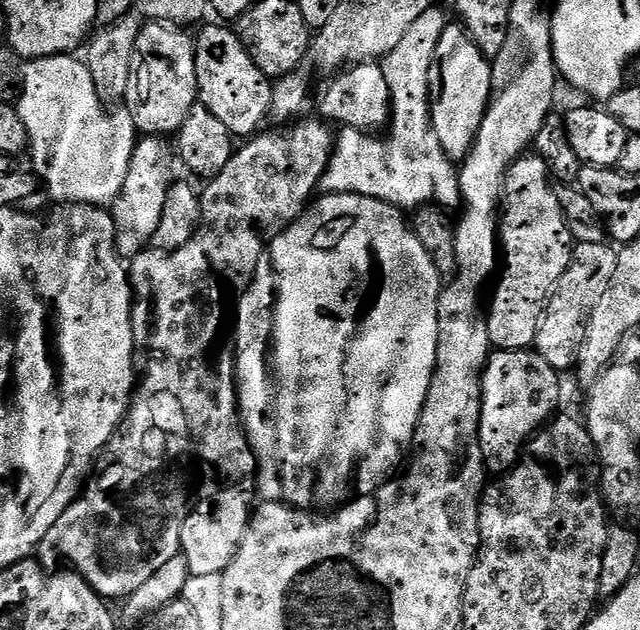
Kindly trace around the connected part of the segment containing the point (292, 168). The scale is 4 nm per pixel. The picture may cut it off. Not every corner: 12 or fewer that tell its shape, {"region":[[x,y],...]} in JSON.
{"region":[[336,134],[236,148],[180,249],[130,258],[141,376],[43,536],[100,597],[256,472],[233,310]]}

